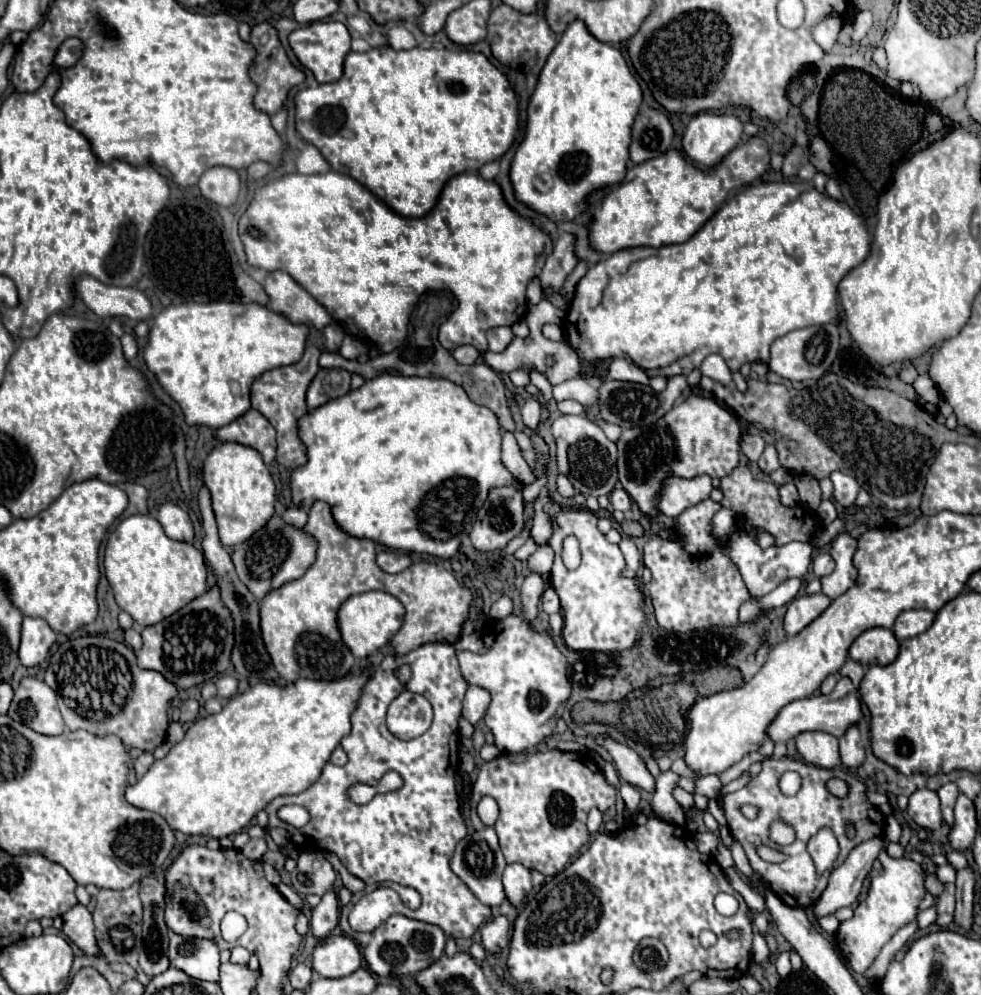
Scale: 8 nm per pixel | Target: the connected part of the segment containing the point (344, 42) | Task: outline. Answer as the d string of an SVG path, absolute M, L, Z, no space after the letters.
M316 21L316 23L310 23L306 27L292 31L288 39L290 39L290 47L296 53L296 57L300 59L300 63L306 65L314 73L318 83L332 83L332 81L338 81L342 77L344 59L350 53L350 41L352 41L348 27L344 23L340 23L340 21Z

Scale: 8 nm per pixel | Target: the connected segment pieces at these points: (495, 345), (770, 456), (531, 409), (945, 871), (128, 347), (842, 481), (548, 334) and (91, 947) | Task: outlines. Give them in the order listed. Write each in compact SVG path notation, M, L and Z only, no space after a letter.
M492 327L488 331L488 349L490 351L504 351L508 343L514 339L514 333L510 327Z
M766 445L762 457L760 457L760 469L764 475L770 475L774 469L778 469L780 463L778 463L778 453L774 449L774 445Z
M536 397L526 399L524 405L520 407L520 413L522 413L524 423L526 423L530 429L534 429L534 427L538 425L538 421L540 421L540 403L536 401Z
M949 864L938 866L935 875L942 883L955 882L956 880L956 870Z
M124 333L124 335L122 335L122 349L124 349L126 359L128 359L128 361L134 361L136 351L138 351L138 345L136 345L134 335L130 335L130 333Z
M834 471L830 475L832 483L834 483L834 501L840 505L840 507L850 507L854 505L854 499L860 491L860 485L856 483L854 477L846 475L846 473L840 473L840 471Z
M544 325L542 333L544 333L544 337L550 339L550 341L564 341L564 339L566 339L566 337L564 337L564 329L562 329L560 325Z
M74 905L70 911L62 915L62 933L74 941L84 953L96 955L96 939L94 939L94 923L92 923L92 913L84 905Z

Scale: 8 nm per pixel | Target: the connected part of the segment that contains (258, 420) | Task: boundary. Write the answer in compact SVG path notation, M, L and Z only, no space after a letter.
M250 409L230 425L218 429L218 439L254 447L256 451L260 451L266 463L272 463L276 457L276 431L268 423L268 419L254 409Z

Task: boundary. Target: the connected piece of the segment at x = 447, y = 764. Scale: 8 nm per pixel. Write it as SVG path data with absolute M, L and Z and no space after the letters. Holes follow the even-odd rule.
M426 643L406 655L388 655L374 671L364 687L360 703L352 713L352 733L342 739L348 753L348 763L336 767L324 765L320 779L298 795L282 795L266 805L270 827L280 827L276 811L280 805L302 805L310 813L310 821L302 829L282 825L290 839L304 851L334 851L342 865L362 879L366 885L394 881L414 887L422 895L422 905L410 913L410 919L432 923L440 927L446 937L468 939L492 913L490 907L478 903L474 893L450 871L448 861L458 839L466 835L466 823L458 809L458 795L454 783L454 761L450 747L458 745L458 717L468 683L458 671L456 651L450 643ZM400 663L412 667L412 679L404 689L424 695L434 707L434 721L430 731L412 741L400 741L386 729L386 709L402 691L394 669ZM396 771L404 785L390 793L380 793L368 805L354 805L346 799L346 789L356 783L378 785L382 775Z

